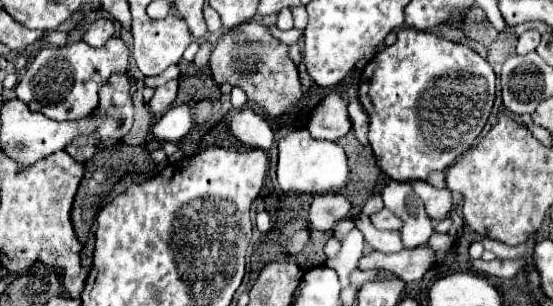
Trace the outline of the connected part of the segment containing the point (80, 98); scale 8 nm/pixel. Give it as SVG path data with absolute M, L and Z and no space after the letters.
M110 37L104 47L88 47L82 41L66 47L44 47L30 61L24 77L16 85L16 97L24 101L32 111L46 115L54 121L82 119L98 109L98 91L114 73L128 71L130 51L120 37Z

